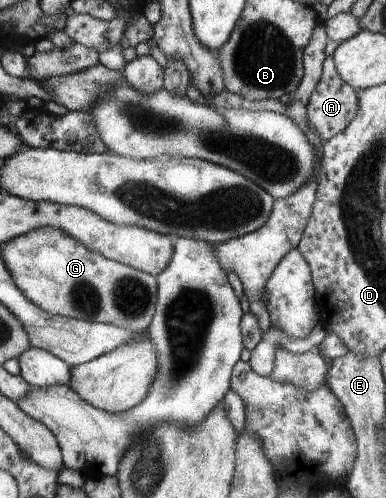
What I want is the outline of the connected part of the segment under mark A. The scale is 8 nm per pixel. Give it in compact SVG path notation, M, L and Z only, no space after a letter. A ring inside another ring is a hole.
M326 55L322 66L322 77L317 83L315 90L310 94L307 110L308 120L313 126L323 142L330 139L338 132L345 131L358 114L358 93L353 86L343 80L340 72L336 68L334 58Z

